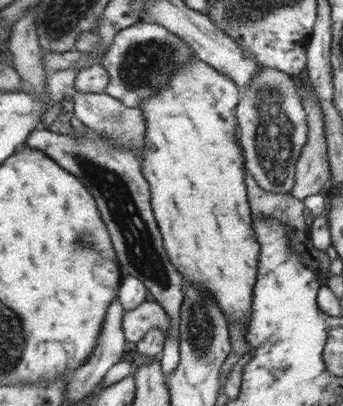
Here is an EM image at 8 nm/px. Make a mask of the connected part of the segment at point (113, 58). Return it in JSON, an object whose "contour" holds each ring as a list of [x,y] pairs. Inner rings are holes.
{"contour":[[[138,22],[120,30],[114,37],[113,44],[100,60],[109,74],[109,81],[104,91],[113,95],[130,108],[138,108],[140,101],[158,92],[168,84],[170,77],[187,63],[191,63],[195,52],[178,35],[167,32],[161,25]]]}

